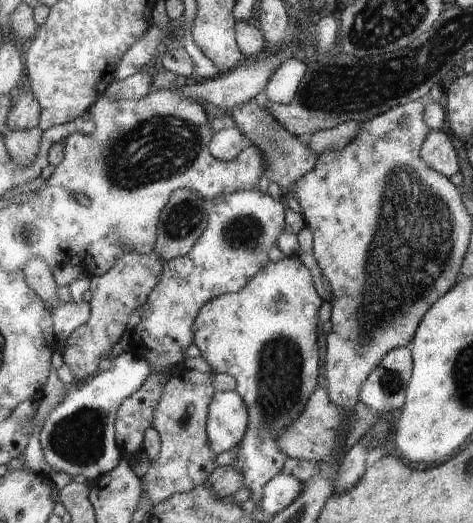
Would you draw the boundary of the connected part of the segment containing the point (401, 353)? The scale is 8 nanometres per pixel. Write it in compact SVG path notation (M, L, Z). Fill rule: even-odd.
M407 347L389 351L363 381L358 401L377 415L399 410L411 373L412 358Z

